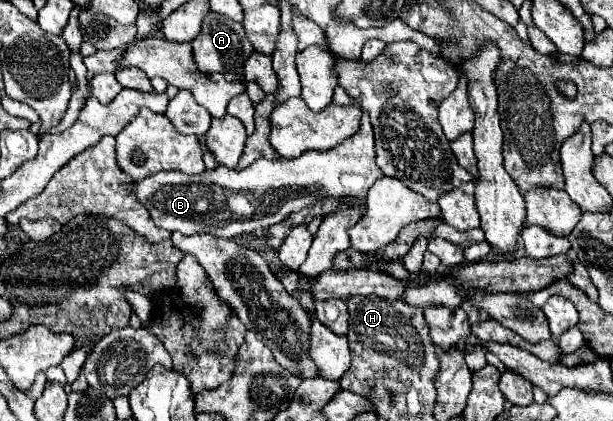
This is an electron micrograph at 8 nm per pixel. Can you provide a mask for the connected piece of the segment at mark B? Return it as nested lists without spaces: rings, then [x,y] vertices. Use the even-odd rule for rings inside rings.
[[[364,112],[360,120],[360,130],[332,150],[310,150],[294,160],[260,158],[244,170],[228,170],[226,166],[218,166],[216,170],[206,170],[196,176],[182,172],[158,172],[136,182],[132,190],[136,192],[138,200],[148,208],[156,226],[160,228],[166,228],[170,232],[178,230],[186,236],[204,232],[218,238],[234,238],[256,228],[266,230],[268,226],[274,226],[276,222],[288,218],[292,212],[314,206],[318,200],[324,198],[366,198],[370,186],[382,176],[384,174],[376,164],[374,132],[370,126],[370,118],[366,118]],[[230,194],[242,194],[248,198],[250,208],[246,216],[234,212],[228,206]]]

